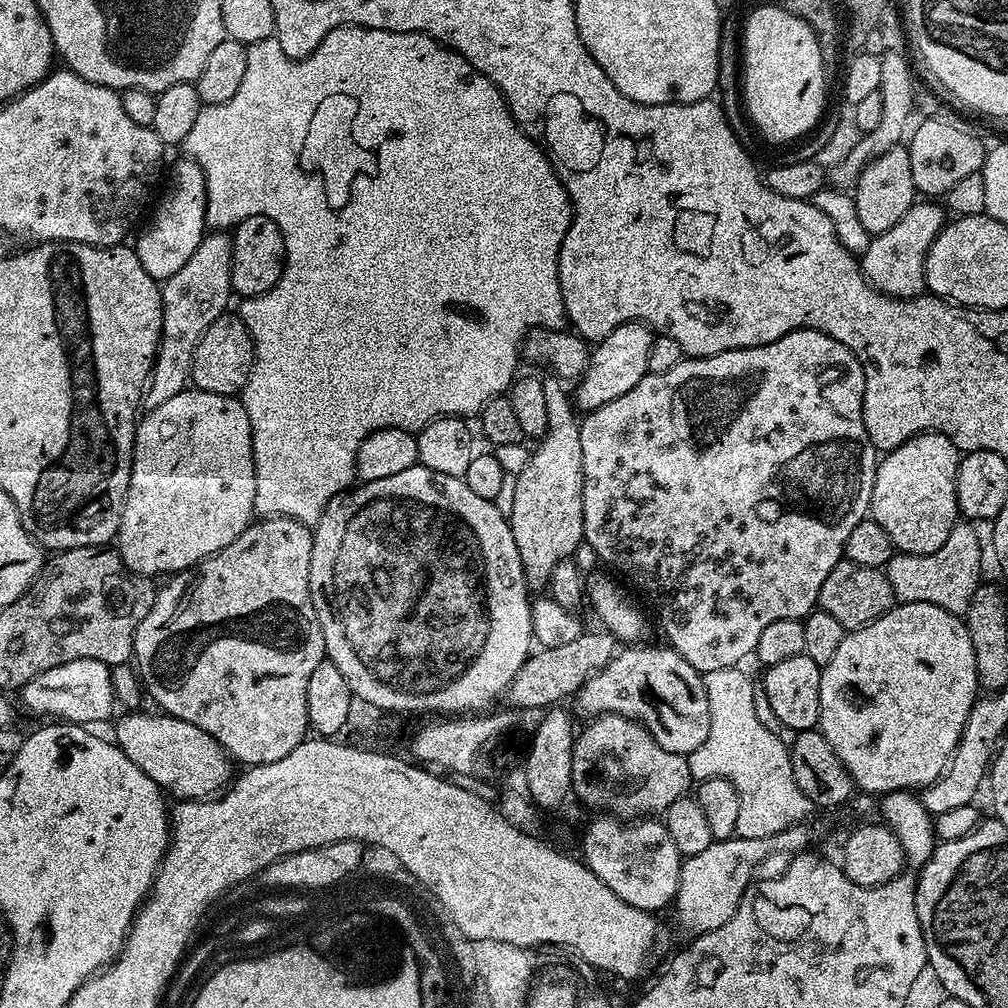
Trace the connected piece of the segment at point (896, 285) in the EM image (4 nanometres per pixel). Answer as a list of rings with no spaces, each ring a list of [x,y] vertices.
[[[913,203],[912,208],[902,214],[895,226],[890,226],[890,230],[869,239],[868,248],[862,253],[864,276],[873,288],[885,296],[909,300],[911,296],[919,296],[925,291],[924,259],[928,257],[930,246],[946,223],[945,209],[941,205],[940,209],[936,204],[939,203]]]

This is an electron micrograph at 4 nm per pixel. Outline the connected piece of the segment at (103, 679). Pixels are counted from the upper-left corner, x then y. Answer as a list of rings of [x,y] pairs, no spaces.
[[[78,658],[62,662],[42,674],[38,674],[29,684],[19,689],[20,700],[32,712],[44,718],[55,718],[60,722],[81,726],[96,726],[112,712],[116,704],[116,692],[112,689],[109,665],[94,658]]]

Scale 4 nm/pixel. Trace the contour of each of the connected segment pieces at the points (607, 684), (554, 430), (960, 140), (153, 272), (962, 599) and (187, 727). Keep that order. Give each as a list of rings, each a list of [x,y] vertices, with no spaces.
[[[628,646],[602,670],[598,670],[581,686],[575,697],[575,711],[581,712],[584,718],[595,718],[606,712],[616,712],[619,716],[625,716],[636,720],[647,730],[662,746],[662,750],[670,750],[679,756],[687,756],[688,753],[698,750],[702,742],[706,742],[706,734],[710,734],[710,702],[706,698],[706,686],[704,677],[682,654],[678,654],[673,648],[661,646],[661,648],[640,648],[644,646]]]
[[[551,374],[543,377],[544,381],[544,393],[546,394],[546,420],[548,422],[548,431],[543,436],[539,437],[538,443],[540,444],[537,448],[531,449],[528,465],[526,470],[522,470],[520,475],[515,477],[513,486],[510,488],[510,496],[512,492],[512,512],[507,513],[508,523],[512,526],[512,533],[514,534],[514,546],[518,546],[518,554],[522,558],[522,566],[524,567],[524,577],[527,578],[529,585],[540,586],[547,585],[548,579],[550,578],[554,566],[558,562],[569,559],[575,553],[576,548],[579,547],[581,541],[584,540],[584,515],[582,514],[582,494],[584,493],[584,471],[582,470],[582,442],[580,441],[580,420],[578,419],[577,409],[574,407],[573,397],[566,389],[565,381],[561,380],[560,377]]]
[[[924,120],[918,124],[911,129],[906,147],[910,154],[910,171],[914,174],[914,186],[921,197],[943,197],[950,190],[950,186],[955,186],[962,178],[983,169],[986,144],[974,133],[967,132],[948,120]]]
[[[191,158],[183,159],[173,168],[171,165],[167,169],[164,193],[162,188],[150,212],[152,221],[143,225],[144,233],[134,241],[138,262],[142,262],[146,274],[150,274],[150,278],[157,282],[166,281],[178,274],[178,270],[186,266],[186,261],[194,255],[194,250],[198,250],[206,235],[206,178]]]
[[[968,522],[956,523],[950,530],[950,538],[946,538],[946,542],[942,542],[934,554],[896,552],[891,556],[886,571],[899,603],[926,602],[958,617],[967,613],[976,596],[976,589],[982,583],[980,563],[984,560],[980,553],[980,536],[971,527],[975,528]]]
[[[132,712],[117,722],[114,743],[123,750],[126,758],[130,758],[130,762],[134,762],[134,766],[138,766],[138,770],[142,770],[142,774],[150,777],[161,790],[168,794],[173,792],[174,795],[180,796],[176,798],[181,801],[202,800],[209,794],[219,793],[234,776],[233,761],[224,747],[214,738],[210,738],[206,730],[198,730],[198,726],[182,722],[182,718],[152,712]]]

